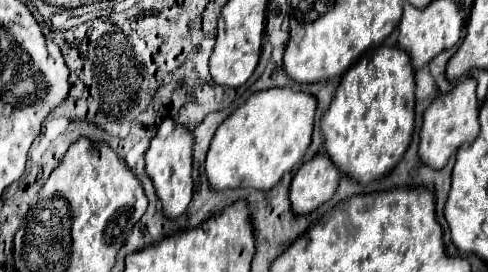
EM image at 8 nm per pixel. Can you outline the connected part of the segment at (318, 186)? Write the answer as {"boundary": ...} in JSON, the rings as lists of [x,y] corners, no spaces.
{"boundary":[[[317,154],[305,162],[291,180],[289,200],[291,210],[299,216],[311,214],[321,204],[329,202],[337,190],[341,172],[329,162],[325,154]]]}

